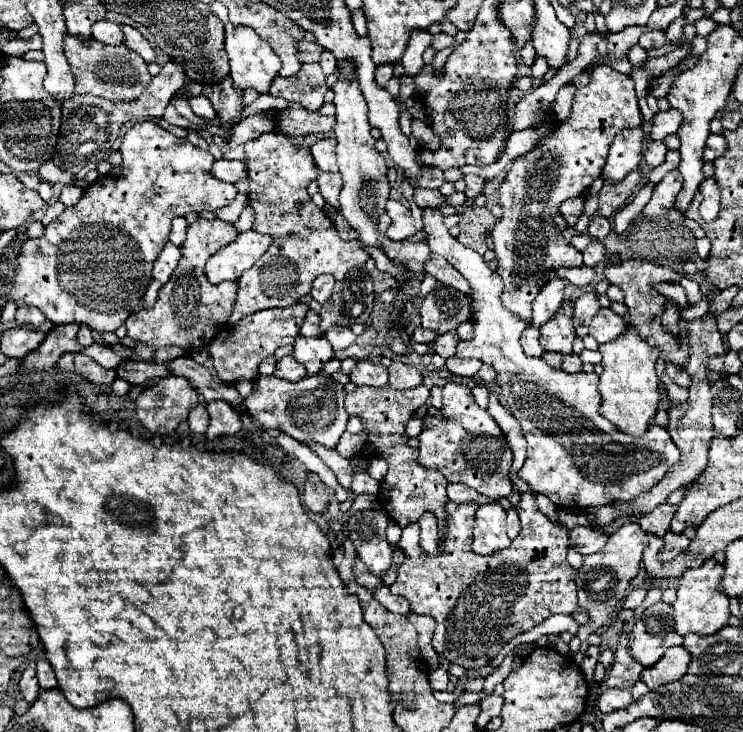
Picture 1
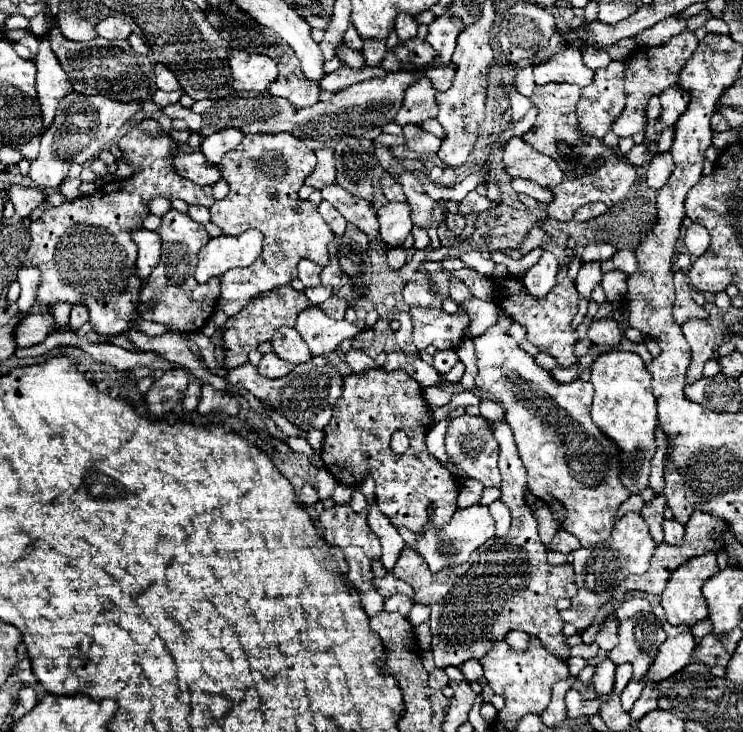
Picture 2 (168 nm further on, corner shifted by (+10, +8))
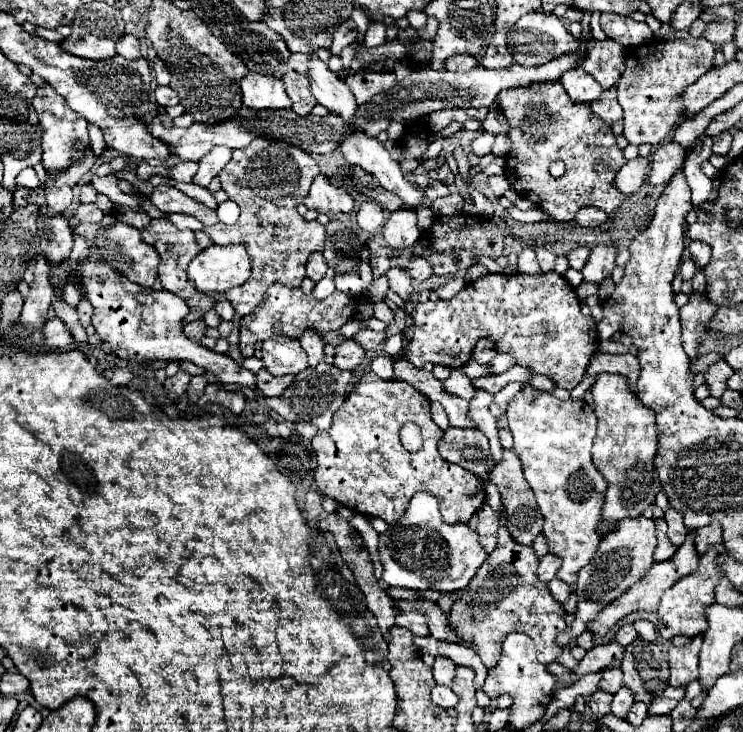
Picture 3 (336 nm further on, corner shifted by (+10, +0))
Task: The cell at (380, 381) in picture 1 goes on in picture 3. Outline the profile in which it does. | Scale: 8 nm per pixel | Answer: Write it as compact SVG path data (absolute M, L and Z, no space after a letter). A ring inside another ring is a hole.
M346 339L344 343L340 343L338 347L336 347L336 355L334 355L334 365L338 367L338 369L348 369L348 371L352 371L352 369L356 369L360 363L362 363L362 359L364 359L364 349L358 345L358 343L354 343L352 339Z

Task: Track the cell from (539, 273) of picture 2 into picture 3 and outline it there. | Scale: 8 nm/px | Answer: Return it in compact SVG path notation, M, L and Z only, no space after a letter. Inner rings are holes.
M538 249L536 251L536 257L538 257L538 263L540 263L540 269L542 271L552 271L554 269L554 259L556 259L554 253L544 251L544 249Z

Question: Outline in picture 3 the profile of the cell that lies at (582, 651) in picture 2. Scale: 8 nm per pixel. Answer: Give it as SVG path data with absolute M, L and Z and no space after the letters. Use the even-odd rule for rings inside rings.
M610 643L610 645L596 645L596 647L588 649L586 657L572 671L575 676L571 682L576 682L576 677L581 677L584 673L594 673L594 671L602 671L602 669L610 667L612 663L622 659L622 653L624 653L624 649L620 645L614 645L614 643Z

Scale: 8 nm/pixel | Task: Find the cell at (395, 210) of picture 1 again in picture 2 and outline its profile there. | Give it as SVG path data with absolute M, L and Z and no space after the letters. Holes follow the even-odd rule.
M386 203L378 211L380 237L390 247L400 247L412 231L408 203Z

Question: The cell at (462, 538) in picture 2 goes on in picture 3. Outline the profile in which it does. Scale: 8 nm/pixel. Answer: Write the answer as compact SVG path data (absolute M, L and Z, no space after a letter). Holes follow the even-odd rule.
M416 493L412 497L404 517L396 525L390 525L388 533L380 535L378 551L384 567L382 579L388 585L434 591L464 589L488 557L478 533L472 531L468 523L448 525L440 521L438 507L430 493Z

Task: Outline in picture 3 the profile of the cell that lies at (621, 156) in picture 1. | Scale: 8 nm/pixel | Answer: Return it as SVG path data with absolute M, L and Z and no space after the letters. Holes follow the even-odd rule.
M704 37L686 39L654 39L634 47L626 55L626 69L618 81L618 103L624 109L624 137L630 145L658 145L680 121L682 111L678 95L704 75L714 61L714 45Z

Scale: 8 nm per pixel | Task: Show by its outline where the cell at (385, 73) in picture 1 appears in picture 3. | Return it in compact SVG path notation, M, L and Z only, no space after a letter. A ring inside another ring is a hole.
M370 23L366 35L364 35L364 47L366 49L376 49L386 43L386 27L384 23Z

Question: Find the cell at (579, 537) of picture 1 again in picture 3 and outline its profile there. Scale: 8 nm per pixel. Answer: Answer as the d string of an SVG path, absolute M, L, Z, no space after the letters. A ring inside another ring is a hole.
M546 553L542 559L540 559L540 565L538 565L538 577L540 577L540 581L550 581L550 579L554 579L556 577L556 571L558 571L558 567L560 567L560 557L558 555L554 555L554 553Z

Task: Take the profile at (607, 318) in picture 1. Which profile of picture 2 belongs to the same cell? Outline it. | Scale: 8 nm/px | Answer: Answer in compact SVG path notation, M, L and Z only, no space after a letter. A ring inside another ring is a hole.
M596 319L592 325L590 325L590 331L588 331L588 337L590 341L594 343L592 349L588 349L588 353L584 357L580 357L580 365L578 365L578 377L582 375L584 369L588 369L594 359L602 353L608 353L608 351L614 351L618 347L618 343L622 341L622 331L618 329L618 323L614 319Z

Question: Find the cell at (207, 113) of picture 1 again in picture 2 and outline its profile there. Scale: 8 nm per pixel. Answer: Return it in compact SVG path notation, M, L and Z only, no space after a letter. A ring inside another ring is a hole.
M156 65L154 71L156 71L156 73L154 73L154 83L156 83L158 89L162 89L162 91L180 91L178 79L174 77L174 73L172 73L168 67Z

